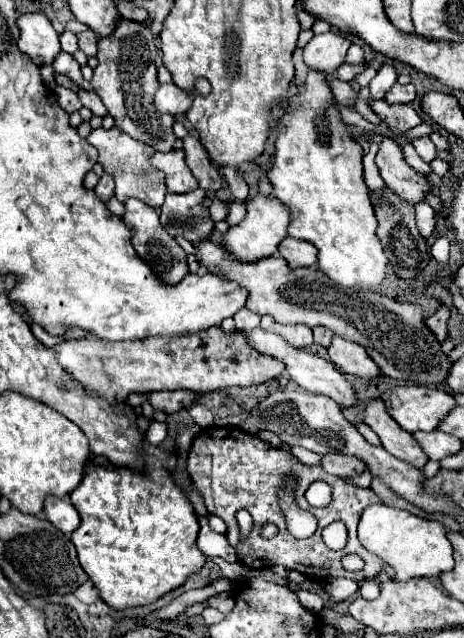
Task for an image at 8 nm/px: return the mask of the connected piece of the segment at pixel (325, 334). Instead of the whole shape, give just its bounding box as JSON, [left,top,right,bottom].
[312,327,334,347]

